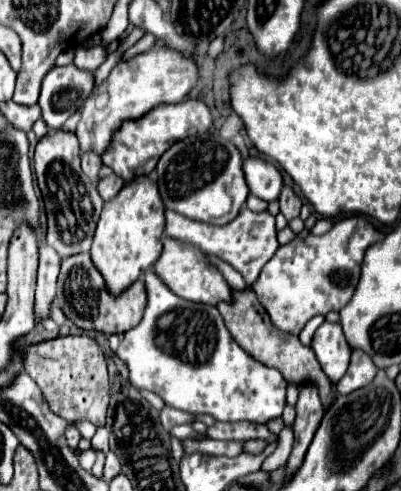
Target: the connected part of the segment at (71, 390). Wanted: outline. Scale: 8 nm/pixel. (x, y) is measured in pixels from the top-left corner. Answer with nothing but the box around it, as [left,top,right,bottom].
[22,336,110,424]

